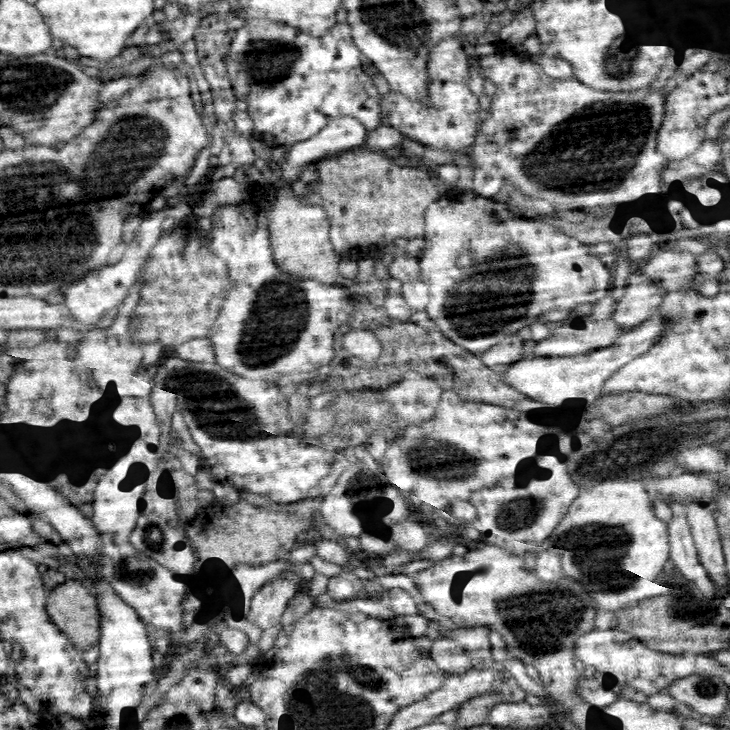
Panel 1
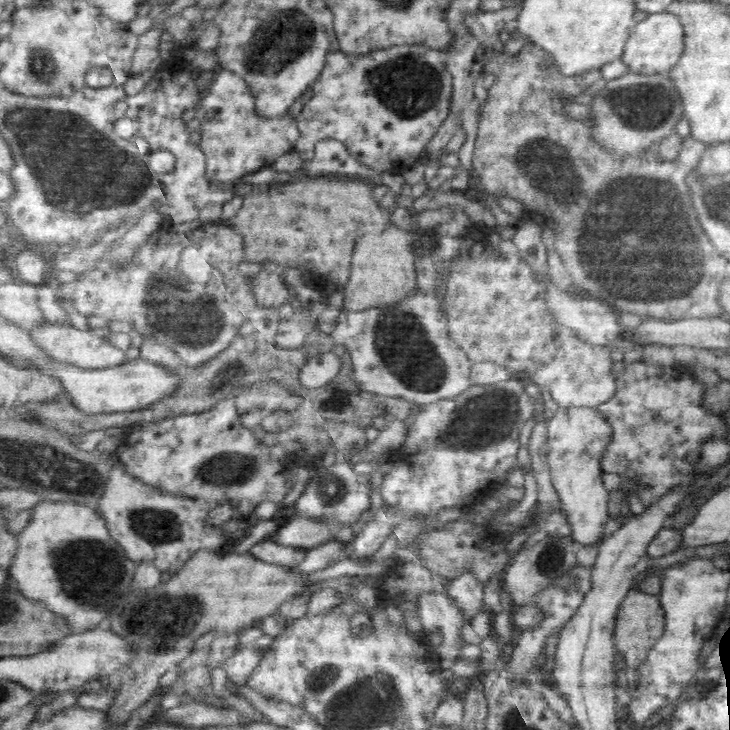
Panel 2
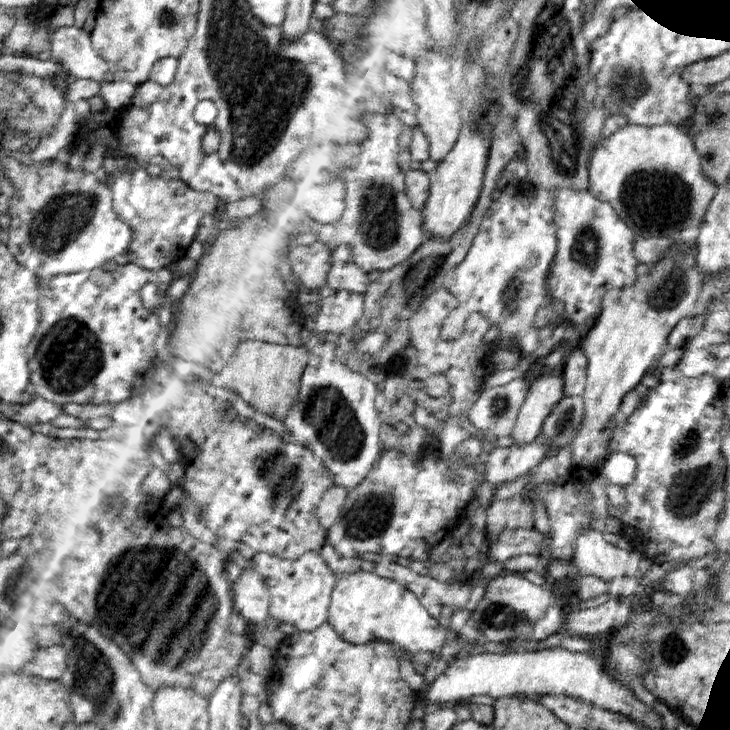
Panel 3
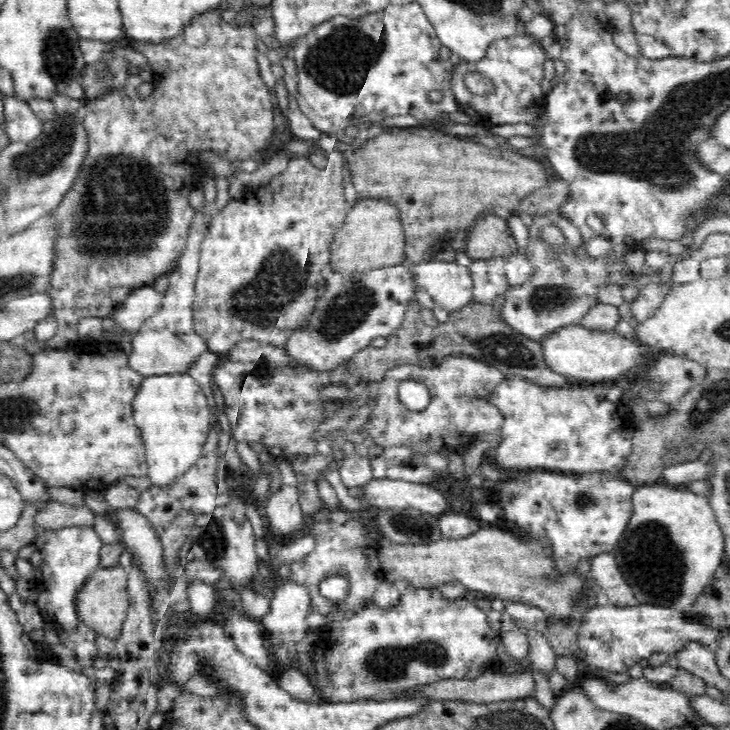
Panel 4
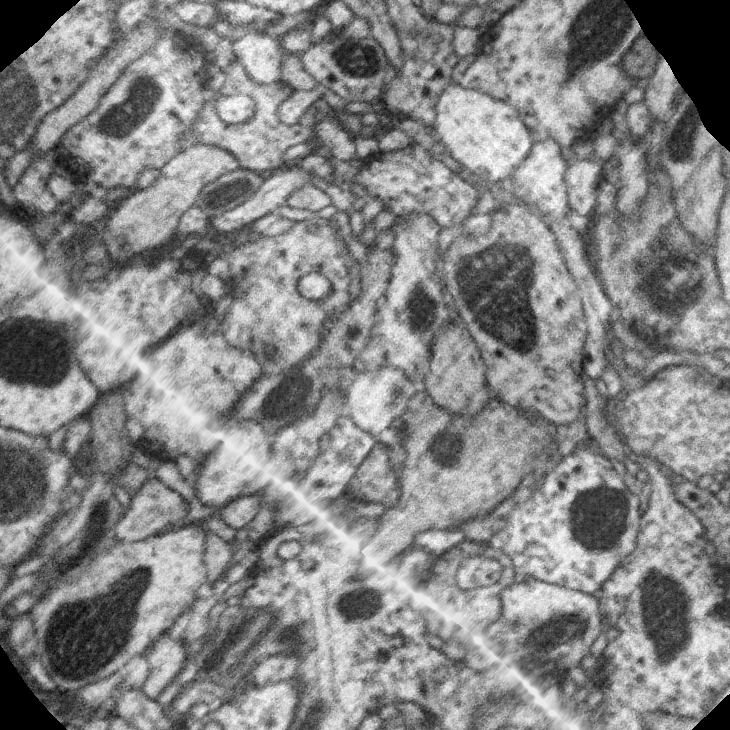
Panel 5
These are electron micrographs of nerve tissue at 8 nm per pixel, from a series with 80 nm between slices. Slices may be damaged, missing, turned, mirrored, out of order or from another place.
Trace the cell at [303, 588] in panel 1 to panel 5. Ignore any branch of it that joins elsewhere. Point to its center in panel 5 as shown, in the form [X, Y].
[260, 55]

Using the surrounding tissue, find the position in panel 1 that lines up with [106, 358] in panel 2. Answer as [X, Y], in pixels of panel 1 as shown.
[562, 350]

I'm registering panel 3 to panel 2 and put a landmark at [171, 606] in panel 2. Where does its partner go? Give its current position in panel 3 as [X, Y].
[657, 280]

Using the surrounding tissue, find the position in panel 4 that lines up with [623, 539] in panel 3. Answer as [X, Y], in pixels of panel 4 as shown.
[320, 618]

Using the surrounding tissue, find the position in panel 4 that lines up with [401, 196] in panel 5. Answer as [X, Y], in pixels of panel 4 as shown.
[282, 406]

